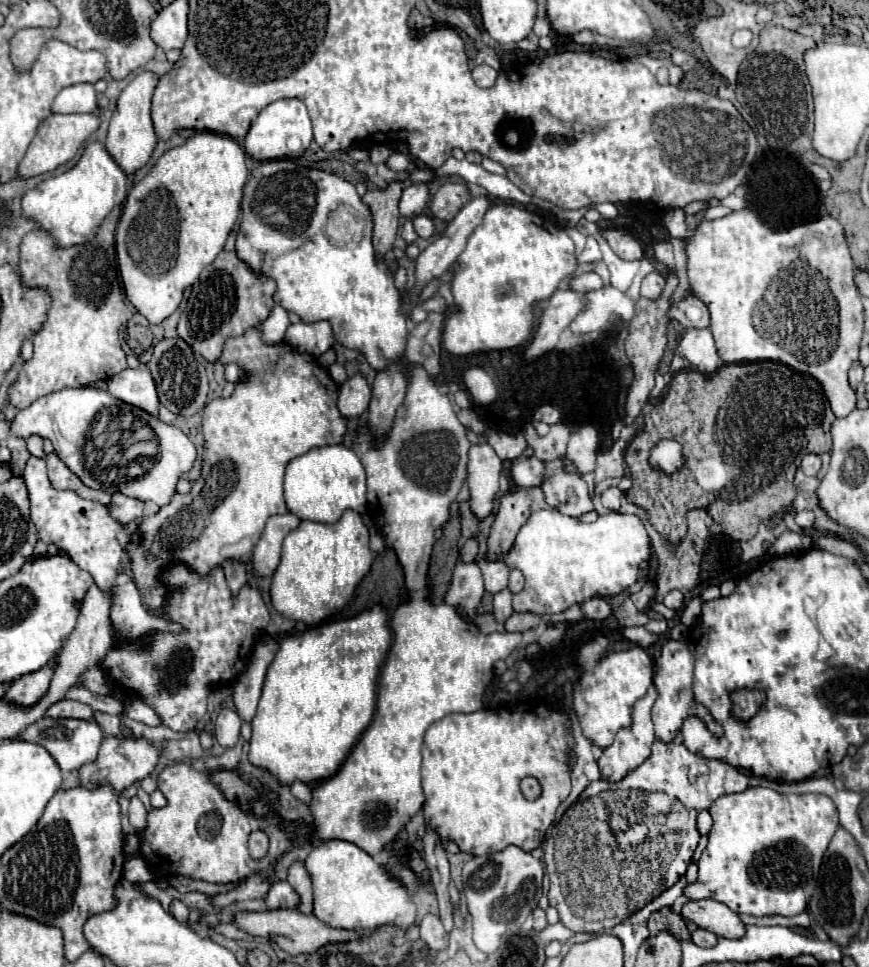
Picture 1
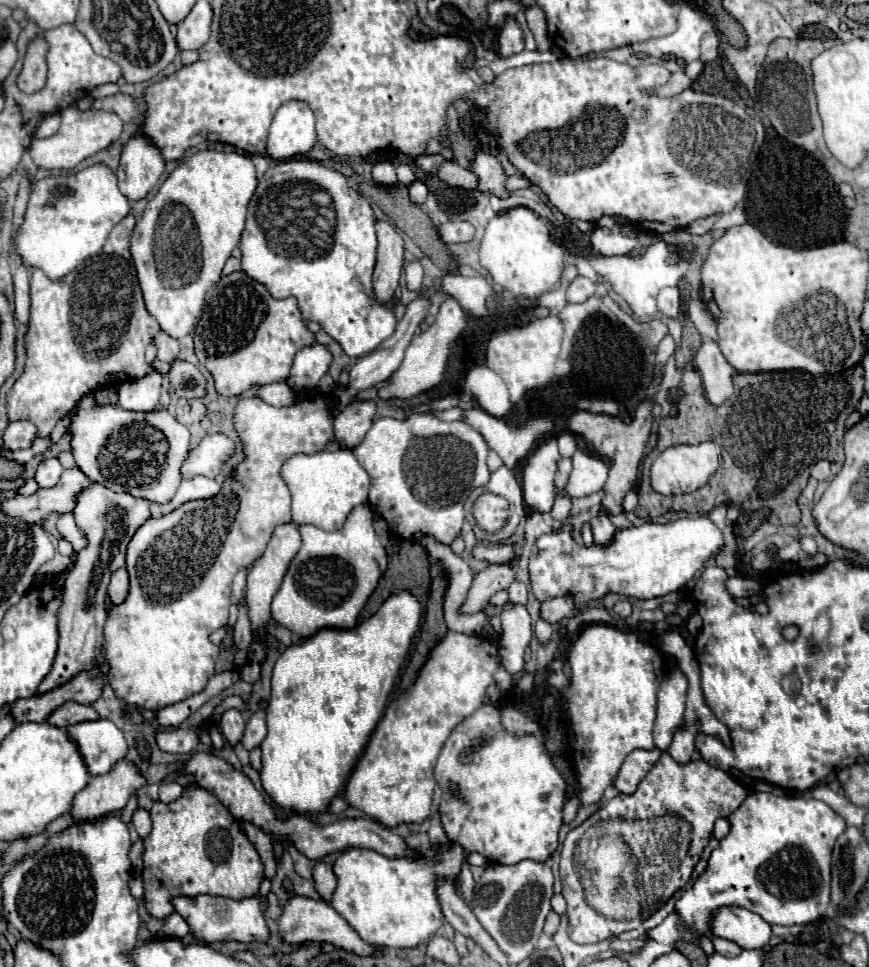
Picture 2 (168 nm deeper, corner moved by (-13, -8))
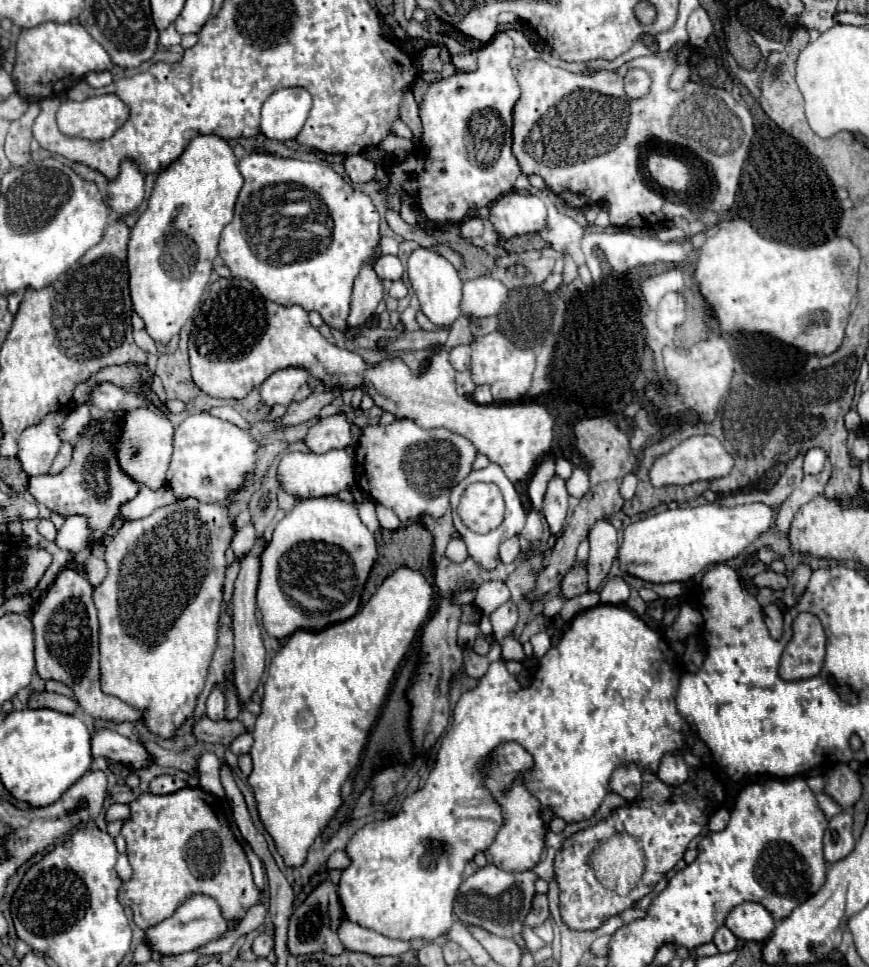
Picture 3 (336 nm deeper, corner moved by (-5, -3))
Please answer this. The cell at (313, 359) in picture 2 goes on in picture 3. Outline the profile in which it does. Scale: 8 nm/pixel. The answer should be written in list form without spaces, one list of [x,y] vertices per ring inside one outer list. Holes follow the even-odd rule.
[[[286,367],[272,373],[262,385],[260,395],[266,405],[290,405],[294,393],[308,381],[308,371],[304,367]]]

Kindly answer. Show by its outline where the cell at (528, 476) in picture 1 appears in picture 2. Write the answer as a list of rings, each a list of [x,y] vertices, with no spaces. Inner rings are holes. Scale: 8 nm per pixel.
[[[576,450],[572,464],[574,468],[568,480],[568,494],[572,498],[584,498],[602,490],[608,478],[608,466],[598,456],[590,456],[586,450]]]

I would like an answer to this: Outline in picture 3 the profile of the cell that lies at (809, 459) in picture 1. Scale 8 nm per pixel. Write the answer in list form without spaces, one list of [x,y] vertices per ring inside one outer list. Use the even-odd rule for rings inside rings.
[[[810,449],[806,455],[804,455],[804,473],[820,473],[824,463],[826,463],[826,453],[822,449]]]

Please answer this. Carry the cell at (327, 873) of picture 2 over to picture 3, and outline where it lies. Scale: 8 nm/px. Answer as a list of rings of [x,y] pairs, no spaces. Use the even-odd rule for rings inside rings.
[[[334,851],[330,857],[328,857],[328,861],[326,861],[326,869],[344,869],[346,865],[350,863],[350,859],[348,859],[348,855],[346,855],[346,851]]]

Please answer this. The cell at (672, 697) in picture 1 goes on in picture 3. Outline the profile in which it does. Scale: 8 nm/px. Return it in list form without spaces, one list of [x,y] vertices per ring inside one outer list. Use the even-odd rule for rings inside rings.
[[[666,753],[662,757],[662,763],[660,763],[660,769],[658,769],[656,775],[668,785],[684,783],[686,777],[688,777],[688,769],[686,769],[682,755],[680,753]]]

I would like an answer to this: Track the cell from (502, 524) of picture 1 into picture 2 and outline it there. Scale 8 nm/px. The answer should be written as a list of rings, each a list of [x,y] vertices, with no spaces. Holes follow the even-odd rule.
[[[490,564],[488,568],[480,570],[474,576],[468,596],[466,596],[464,604],[460,606],[460,612],[462,614],[480,612],[488,604],[492,594],[496,594],[498,590],[506,590],[510,586],[514,576],[516,576],[516,572],[510,564]]]

